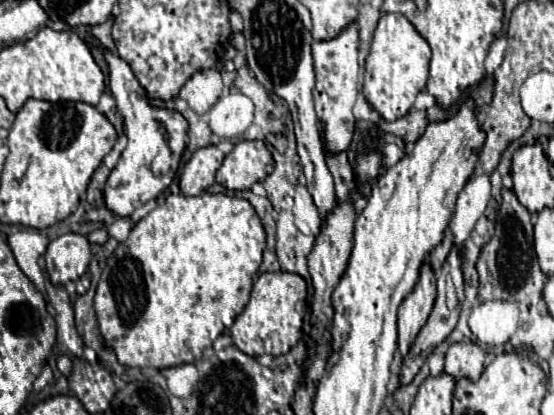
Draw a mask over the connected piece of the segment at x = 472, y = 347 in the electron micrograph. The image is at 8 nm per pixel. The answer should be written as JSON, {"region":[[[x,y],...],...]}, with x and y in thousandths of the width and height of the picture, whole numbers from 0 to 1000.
{"region":[[[821,824],[803,848],[803,896],[821,916],[850,911],[861,916],[875,887],[879,848],[857,824]]]}

